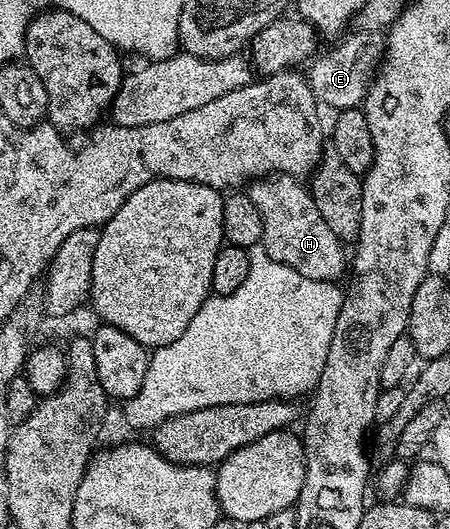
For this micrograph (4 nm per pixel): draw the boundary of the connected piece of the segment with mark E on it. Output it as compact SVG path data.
M347 33L335 50L330 50L327 54L319 53L309 63L310 70L305 71L306 81L309 82L315 98L323 107L331 106L331 111L334 112L352 110L365 103L366 92L370 89L376 67L384 54L384 38L381 33L353 33Z

